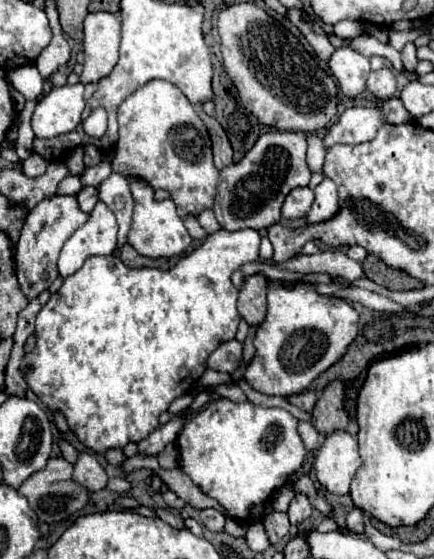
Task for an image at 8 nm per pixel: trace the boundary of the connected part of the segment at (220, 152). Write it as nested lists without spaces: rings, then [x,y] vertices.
[[[200,110],[200,118],[202,118],[202,122],[206,124],[208,134],[210,134],[210,140],[212,140],[214,166],[216,166],[218,170],[230,166],[230,164],[232,164],[232,146],[230,146],[230,142],[228,142],[228,138],[226,138],[226,132],[222,130],[222,126],[220,126],[212,116],[204,114],[202,110]]]

